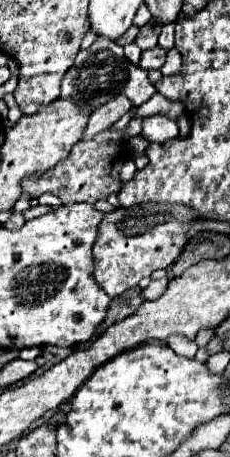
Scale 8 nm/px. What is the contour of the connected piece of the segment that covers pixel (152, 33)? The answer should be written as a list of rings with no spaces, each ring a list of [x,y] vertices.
[[[151,19],[147,25],[141,27],[135,43],[137,43],[141,49],[151,49],[151,47],[155,47],[155,45],[157,45],[157,37],[159,37],[159,33],[161,33],[161,27],[163,27],[163,23],[161,23],[159,19]]]

